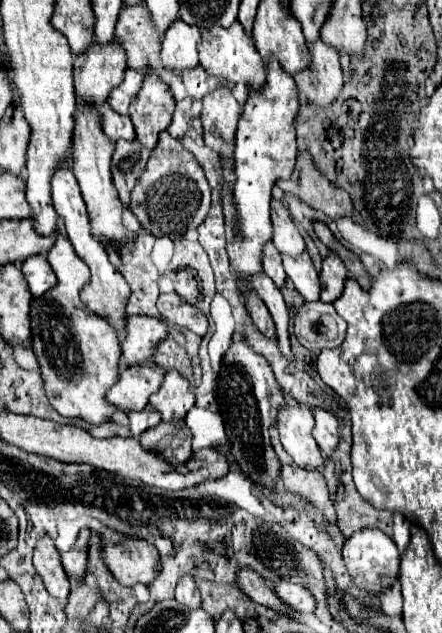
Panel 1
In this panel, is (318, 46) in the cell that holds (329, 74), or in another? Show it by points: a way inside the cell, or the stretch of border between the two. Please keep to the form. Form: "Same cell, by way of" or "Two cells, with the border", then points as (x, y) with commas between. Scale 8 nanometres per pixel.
Same cell, by way of (330, 70)

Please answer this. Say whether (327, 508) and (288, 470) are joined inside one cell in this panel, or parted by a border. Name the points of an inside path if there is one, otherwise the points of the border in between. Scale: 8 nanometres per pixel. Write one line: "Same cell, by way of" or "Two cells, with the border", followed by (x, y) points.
Same cell, by way of (296, 481)

